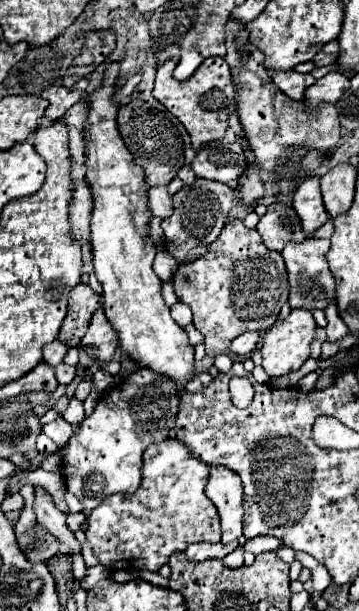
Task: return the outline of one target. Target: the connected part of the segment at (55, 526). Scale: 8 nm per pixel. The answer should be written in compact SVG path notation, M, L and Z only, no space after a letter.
M35 486L35 502L33 502L33 510L37 514L37 522L43 524L51 534L55 534L65 550L81 550L81 544L77 542L75 534L65 526L65 514L59 512L51 500L51 494L41 488Z

